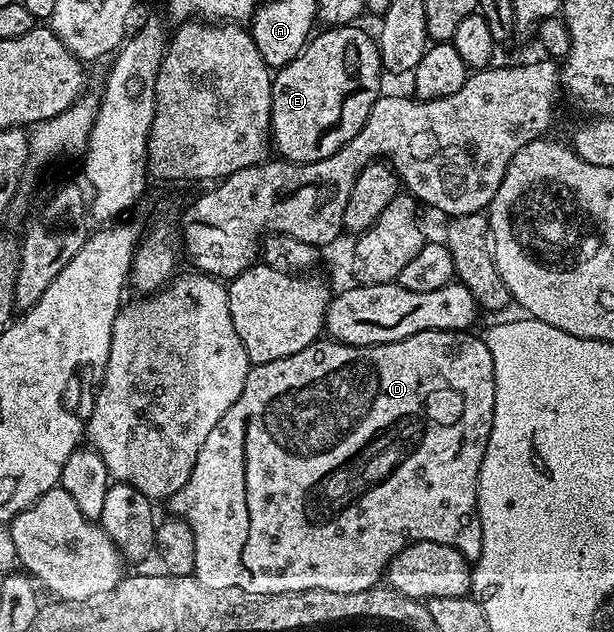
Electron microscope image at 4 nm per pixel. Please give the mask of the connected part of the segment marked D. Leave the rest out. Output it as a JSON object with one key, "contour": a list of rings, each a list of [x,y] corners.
{"contour":[[[423,330],[399,342],[371,346],[351,346],[338,344],[332,338],[318,338],[287,358],[252,365],[247,382],[243,382],[243,394],[239,394],[231,410],[215,422],[215,430],[207,434],[207,442],[203,450],[199,450],[191,478],[187,478],[180,490],[167,500],[173,511],[170,513],[185,520],[195,534],[195,566],[203,586],[211,590],[238,588],[247,594],[287,594],[307,590],[355,594],[359,590],[378,587],[394,556],[409,544],[424,540],[458,548],[466,560],[476,562],[483,546],[481,519],[477,513],[477,479],[495,410],[495,366],[484,339],[473,334],[469,330]]]}

